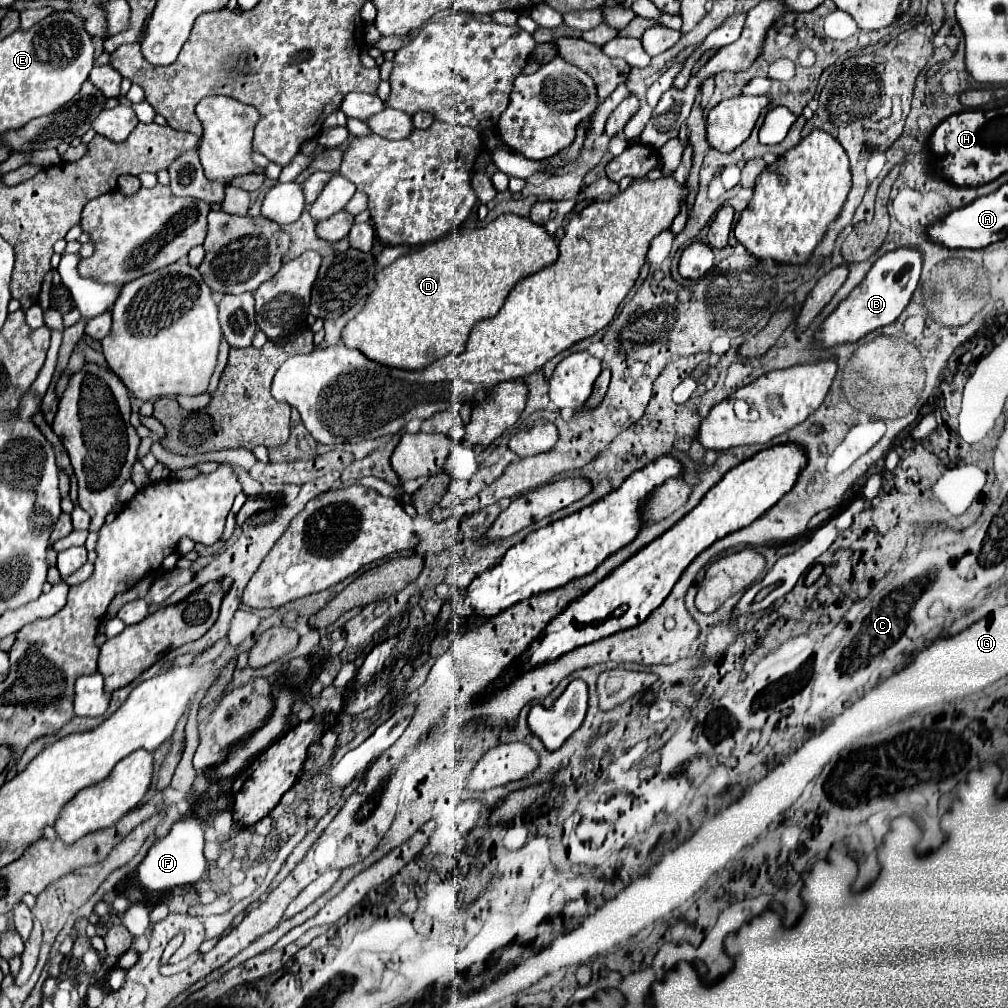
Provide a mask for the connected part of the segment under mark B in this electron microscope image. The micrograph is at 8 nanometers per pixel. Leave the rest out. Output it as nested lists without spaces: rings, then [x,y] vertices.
[[[897,248],[895,252],[887,252],[883,254],[869,270],[869,274],[865,276],[865,280],[839,304],[839,308],[823,322],[821,332],[815,336],[819,340],[821,346],[831,348],[835,344],[843,344],[843,342],[855,342],[859,338],[863,338],[865,334],[873,332],[875,328],[887,326],[891,322],[895,322],[899,318],[899,314],[905,310],[905,306],[911,302],[911,296],[917,288],[919,282],[919,274],[921,274],[921,266],[923,266],[923,254],[917,248]]]

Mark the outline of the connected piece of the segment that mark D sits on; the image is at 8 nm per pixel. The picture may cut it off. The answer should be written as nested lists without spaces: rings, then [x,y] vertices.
[[[503,214],[485,228],[453,232],[447,238],[425,244],[379,270],[375,290],[369,294],[367,304],[343,328],[343,342],[349,348],[361,350],[377,364],[401,370],[423,370],[447,354],[461,354],[471,328],[485,318],[493,318],[517,282],[537,274],[545,266],[551,266],[557,258],[559,252],[553,238],[529,218],[521,218],[517,214]]]

